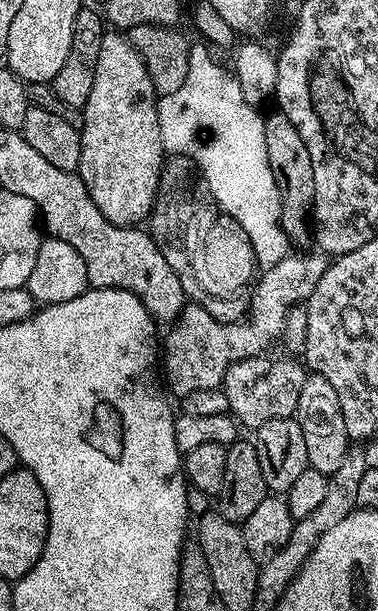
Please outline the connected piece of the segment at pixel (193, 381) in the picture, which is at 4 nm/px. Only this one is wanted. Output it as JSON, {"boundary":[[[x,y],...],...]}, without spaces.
{"boundary":[[[318,249],[289,253],[277,261],[277,265],[266,268],[264,275],[267,276],[264,279],[262,276],[254,284],[247,314],[233,323],[213,317],[198,305],[184,306],[178,319],[170,324],[168,331],[171,332],[167,340],[161,343],[161,371],[165,376],[166,390],[172,396],[175,394],[176,397],[182,397],[197,393],[197,389],[222,388],[229,365],[264,354],[268,350],[266,347],[282,336],[289,309],[300,306],[310,297],[313,289],[317,289],[317,281],[321,281],[328,262],[328,256]]]}

